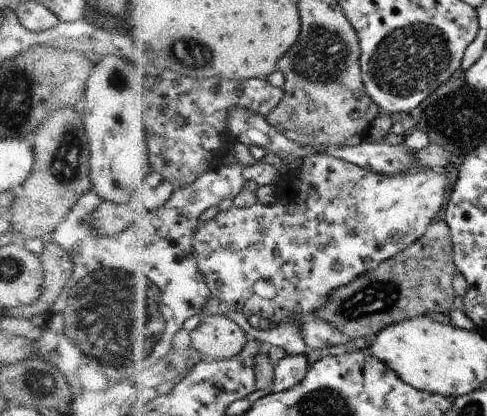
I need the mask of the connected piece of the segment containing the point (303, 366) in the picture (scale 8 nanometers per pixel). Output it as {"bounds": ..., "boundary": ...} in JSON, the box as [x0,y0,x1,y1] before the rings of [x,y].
{"bounds":[273,355,311,393],"boundary":[[[289,355],[276,367],[275,383],[273,393],[289,391],[303,383],[307,377],[311,360],[305,355]]]}

